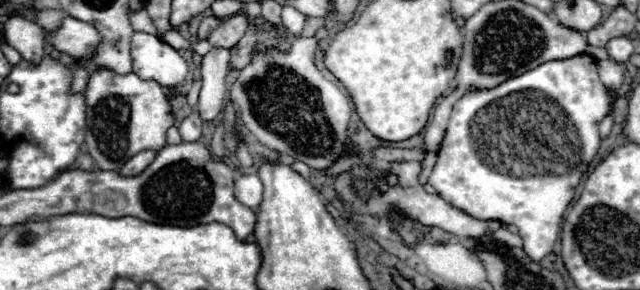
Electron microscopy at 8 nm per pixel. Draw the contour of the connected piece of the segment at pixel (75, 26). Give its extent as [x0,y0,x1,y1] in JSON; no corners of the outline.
[47,16,101,60]

